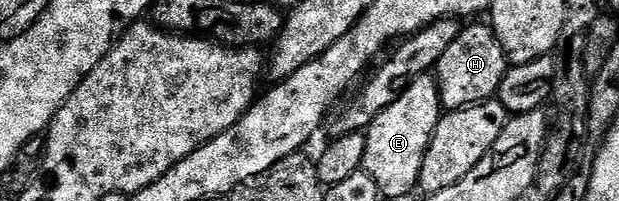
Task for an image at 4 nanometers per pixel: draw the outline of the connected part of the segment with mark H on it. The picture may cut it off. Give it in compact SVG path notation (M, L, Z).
M465 25L434 67L441 107L445 111L465 110L468 106L479 106L495 99L499 95L500 85L509 65L508 56L504 53L500 41L496 39L491 25Z

